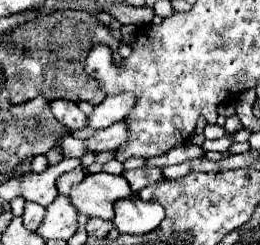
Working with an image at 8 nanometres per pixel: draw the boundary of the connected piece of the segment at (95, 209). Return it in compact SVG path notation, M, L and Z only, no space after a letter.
M99 172L87 174L77 186L73 186L69 200L79 214L113 220L113 204L121 198L133 196L135 194L123 176Z

